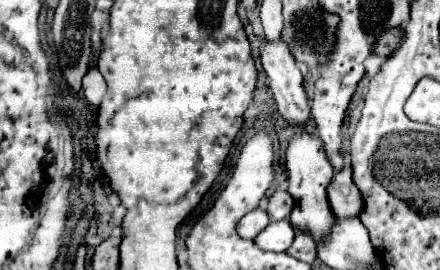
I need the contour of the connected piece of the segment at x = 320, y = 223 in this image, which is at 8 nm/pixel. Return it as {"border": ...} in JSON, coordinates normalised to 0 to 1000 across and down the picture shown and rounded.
{"border":[[[700,489],[673,496],[650,556],[650,644],[655,644],[655,711],[668,733],[668,770],[659,793],[659,815],[673,844],[686,859],[705,859],[714,889],[727,889],[745,867],[745,844],[755,837],[759,793],[745,763],[741,733],[741,689],[750,681],[750,659],[759,652],[759,622],[741,585],[736,533],[727,533],[727,511]]]}

